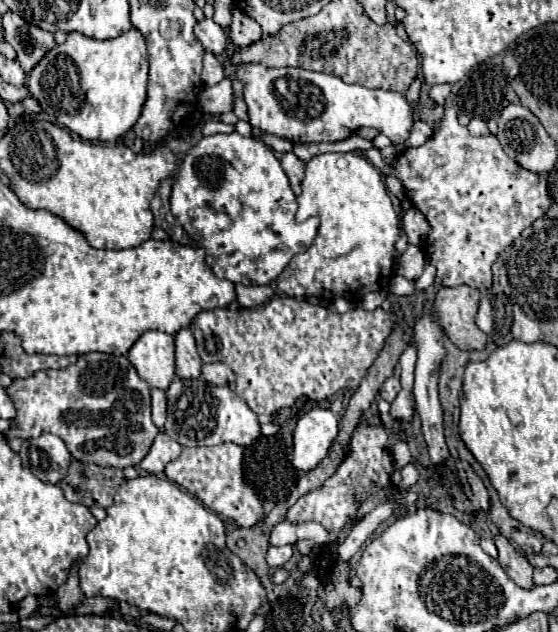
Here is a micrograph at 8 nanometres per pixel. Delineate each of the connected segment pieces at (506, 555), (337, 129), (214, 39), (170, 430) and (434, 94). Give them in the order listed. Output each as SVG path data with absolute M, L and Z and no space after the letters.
M497 535L493 541L499 549L499 563L505 569L505 573L513 579L513 583L519 587L525 587L525 589L535 587L533 567L527 563L527 559L521 557L521 553L505 537Z
M239 65L235 75L245 89L249 123L263 133L283 137L291 143L335 143L353 135L359 127L373 127L393 143L405 143L413 125L411 107L403 95L343 83L335 75L305 71L297 67L267 69L263 65Z
M203 19L203 21L197 21L195 25L195 37L201 41L201 45L211 51L211 53L221 53L225 49L225 33L223 29L213 21L213 19Z
M175 377L167 389L165 433L179 441L183 447L221 445L227 441L247 447L261 435L261 423L249 405L229 387L209 385L203 379L183 381Z
M443 83L443 85L433 85L431 87L431 91L429 91L429 95L431 95L431 99L435 101L435 103L443 103L445 101L445 97L451 93L451 89L453 89L453 85L451 83Z

